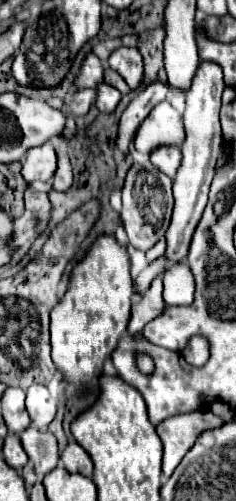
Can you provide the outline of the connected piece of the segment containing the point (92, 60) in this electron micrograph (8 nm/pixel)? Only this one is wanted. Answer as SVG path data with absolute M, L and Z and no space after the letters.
M88 53L82 61L82 69L76 75L74 83L78 83L78 87L80 87L80 83L86 83L86 87L96 87L102 81L102 71L104 71L104 67L102 67L100 59L94 53Z

